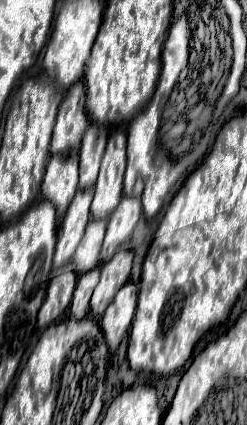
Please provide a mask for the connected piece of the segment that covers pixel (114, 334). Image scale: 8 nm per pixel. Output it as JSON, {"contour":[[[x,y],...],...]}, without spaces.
{"contour":[[[125,283],[113,303],[107,307],[103,319],[101,319],[101,331],[105,333],[105,343],[109,345],[109,353],[115,353],[121,339],[131,327],[131,321],[135,317],[135,307],[137,307],[137,285],[135,283]]]}

